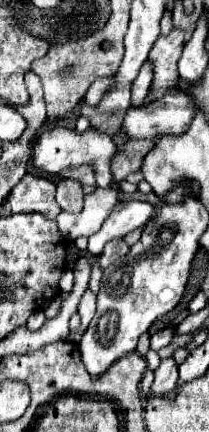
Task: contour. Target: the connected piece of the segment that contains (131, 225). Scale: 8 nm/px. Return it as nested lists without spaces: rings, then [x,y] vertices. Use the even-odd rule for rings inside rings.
[[[128,200],[118,204],[104,222],[104,226],[88,238],[88,252],[100,254],[106,242],[118,236],[126,236],[136,228],[142,228],[146,222],[154,218],[154,210],[156,208],[150,202],[140,202],[140,200]]]

